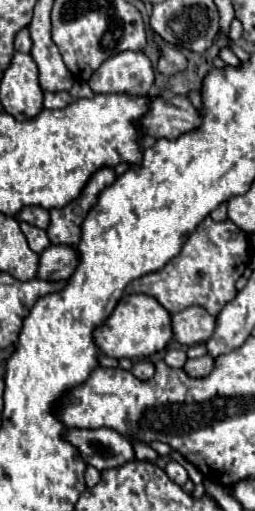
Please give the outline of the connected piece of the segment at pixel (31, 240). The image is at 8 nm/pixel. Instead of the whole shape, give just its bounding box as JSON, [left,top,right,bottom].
[19,221,49,253]

